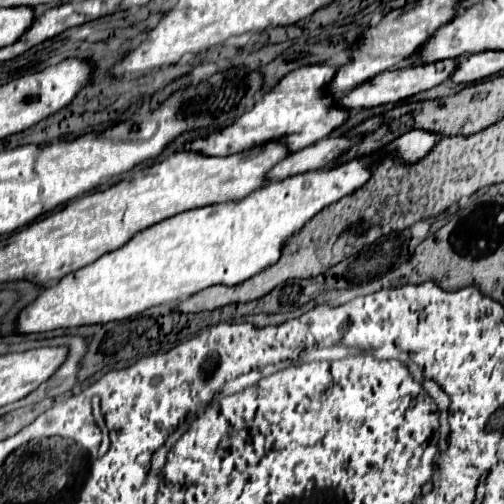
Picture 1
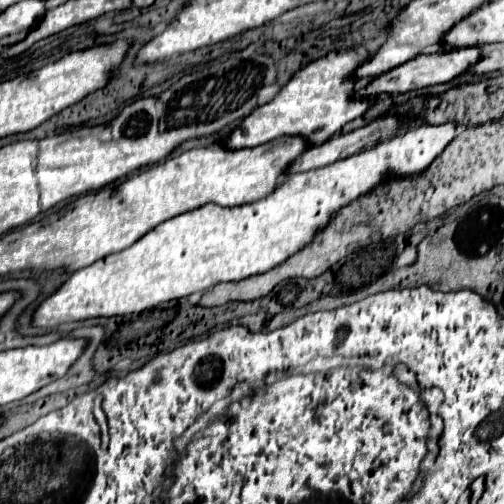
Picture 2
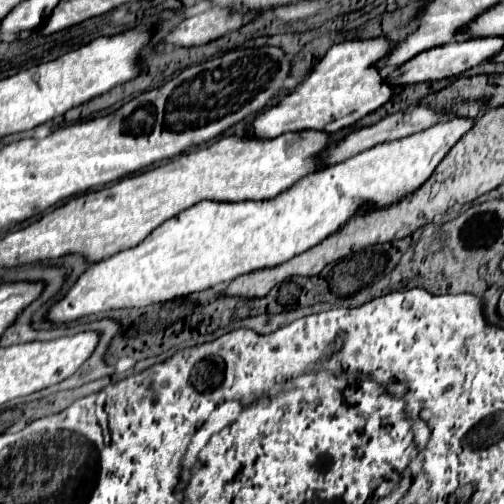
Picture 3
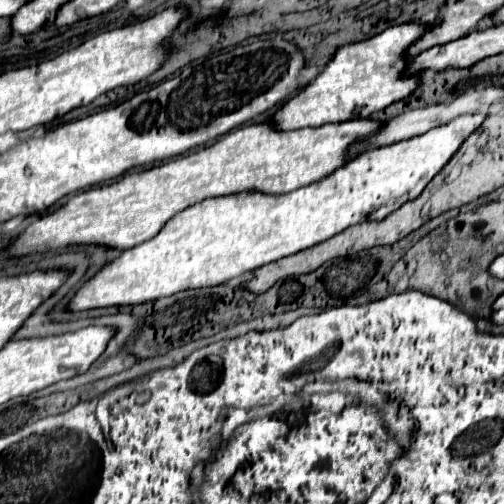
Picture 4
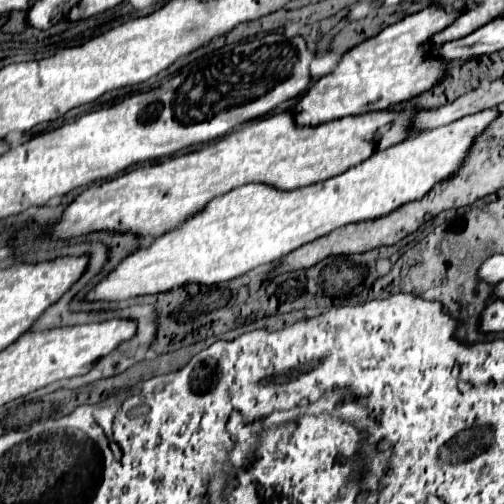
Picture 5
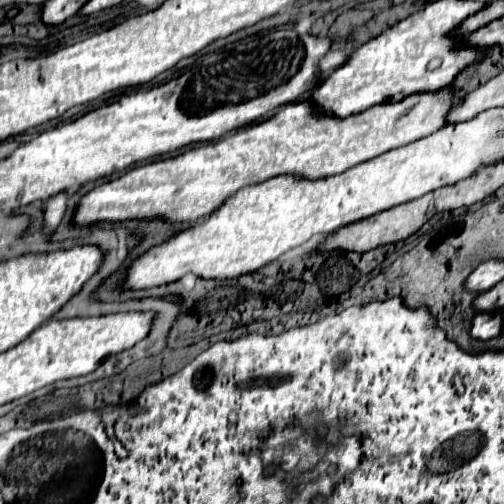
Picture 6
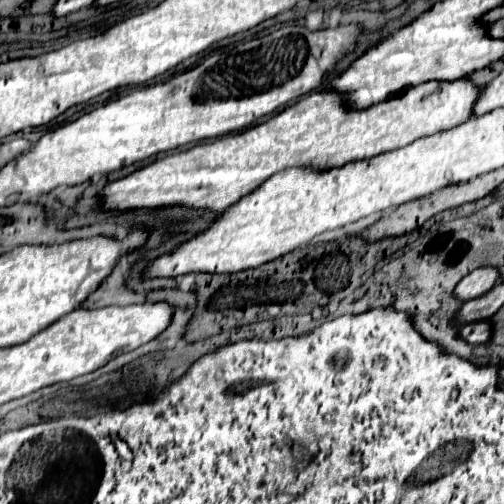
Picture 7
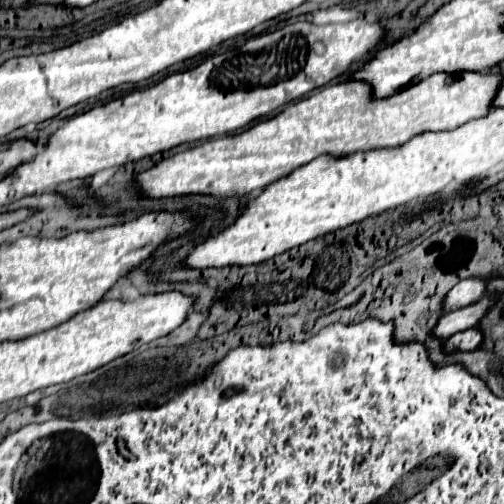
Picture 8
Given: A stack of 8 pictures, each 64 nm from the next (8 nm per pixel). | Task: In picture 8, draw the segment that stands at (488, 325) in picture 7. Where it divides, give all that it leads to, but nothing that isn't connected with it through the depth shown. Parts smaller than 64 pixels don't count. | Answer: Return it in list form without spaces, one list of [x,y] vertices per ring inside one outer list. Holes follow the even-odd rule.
[[[468,328],[464,332],[458,332],[456,336],[448,338],[446,352],[452,350],[476,350],[482,344],[482,330],[480,328]]]

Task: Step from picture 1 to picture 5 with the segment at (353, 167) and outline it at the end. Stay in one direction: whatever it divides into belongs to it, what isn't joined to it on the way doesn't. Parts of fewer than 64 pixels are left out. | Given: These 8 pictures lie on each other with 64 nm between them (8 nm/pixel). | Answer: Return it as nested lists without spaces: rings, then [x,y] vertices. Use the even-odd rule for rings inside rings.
[[[484,110],[476,112],[472,116],[464,116],[448,126],[440,126],[428,132],[420,132],[416,136],[410,136],[410,140],[402,140],[400,144],[394,144],[394,148],[386,148],[384,152],[374,152],[368,160],[362,160],[356,164],[356,168],[348,168],[348,172],[342,172],[340,176],[328,178],[324,182],[316,182],[312,186],[296,188],[292,192],[276,190],[266,184],[246,184],[242,188],[236,188],[224,196],[212,198],[200,212],[178,224],[174,230],[164,232],[160,238],[156,238],[150,246],[138,248],[128,258],[124,258],[110,274],[106,274],[86,296],[88,302],[112,302],[112,300],[128,300],[144,294],[160,294],[168,292],[186,284],[202,284],[212,286],[218,282],[232,280],[236,276],[246,274],[248,270],[254,270],[256,266],[270,264],[274,260],[280,260],[282,256],[290,254],[292,250],[326,236],[328,232],[342,228],[352,222],[360,220],[374,220],[380,216],[386,216],[388,212],[400,208],[406,202],[418,200],[424,196],[436,182],[442,182],[450,178],[458,168],[460,162],[466,158],[466,154],[472,148],[474,138],[498,116],[498,112]]]

